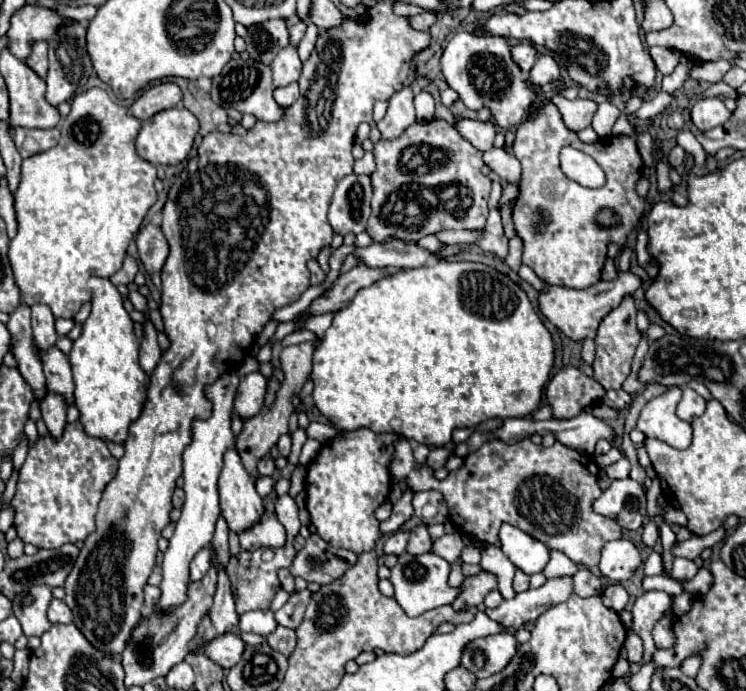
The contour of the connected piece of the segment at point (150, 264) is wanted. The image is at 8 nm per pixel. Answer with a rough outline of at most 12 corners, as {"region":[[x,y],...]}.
{"region":[[160,227],[136,235],[140,261],[150,275],[164,267],[168,241]]}

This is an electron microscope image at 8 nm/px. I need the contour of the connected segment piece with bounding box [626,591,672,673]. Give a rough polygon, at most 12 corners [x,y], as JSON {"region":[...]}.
{"region":[[664,591],[644,593],[632,607],[632,625],[644,641],[644,659],[630,665],[636,673],[656,651],[652,627],[672,603]]}

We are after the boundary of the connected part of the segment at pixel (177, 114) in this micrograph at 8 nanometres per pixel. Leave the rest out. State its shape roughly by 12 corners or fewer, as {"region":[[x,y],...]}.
{"region":[[184,105],[142,121],[136,151],[154,165],[190,155],[198,119]]}

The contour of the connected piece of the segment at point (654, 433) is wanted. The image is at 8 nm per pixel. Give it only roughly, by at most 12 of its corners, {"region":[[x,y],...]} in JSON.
{"region":[[670,387],[646,403],[638,429],[676,449],[692,441],[692,425],[676,415],[682,391]]}

